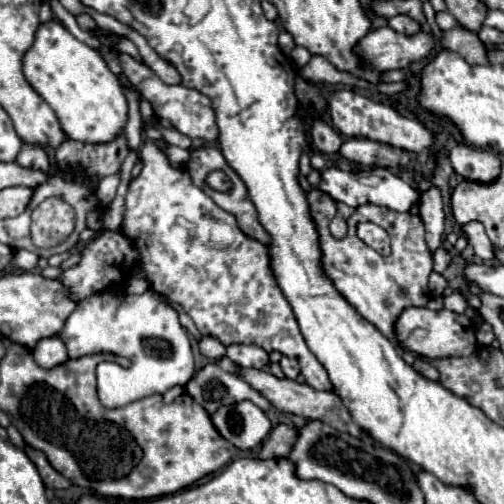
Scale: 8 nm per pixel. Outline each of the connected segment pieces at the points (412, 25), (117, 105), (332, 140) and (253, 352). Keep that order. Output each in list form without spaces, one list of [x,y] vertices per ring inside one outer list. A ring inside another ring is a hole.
[[[393,16],[387,22],[389,22],[389,26],[395,32],[401,32],[401,34],[415,34],[415,32],[419,32],[419,22],[415,22],[409,16]]]
[[[57,18],[41,24],[35,32],[33,46],[23,56],[23,74],[27,82],[33,86],[33,90],[53,108],[57,114],[57,120],[61,124],[61,130],[81,142],[111,142],[117,134],[123,132],[123,126],[127,122],[127,100],[123,96],[123,88],[119,78],[107,68],[105,60],[97,50],[91,46],[79,42]]]
[[[317,118],[313,124],[311,124],[311,140],[315,144],[315,148],[323,154],[335,154],[339,152],[341,144],[343,144],[343,138],[337,130],[333,130],[329,124],[325,124],[325,120]]]
[[[231,344],[227,348],[227,356],[239,366],[239,368],[255,368],[263,370],[269,366],[269,354],[261,350],[259,346],[243,346],[243,344]]]

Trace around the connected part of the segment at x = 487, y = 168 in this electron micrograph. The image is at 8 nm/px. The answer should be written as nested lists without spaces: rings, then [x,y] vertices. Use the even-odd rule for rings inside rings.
[[[459,144],[449,152],[449,158],[451,156],[453,156],[453,170],[461,174],[465,180],[487,184],[493,182],[501,172],[499,154],[495,154],[493,150]]]

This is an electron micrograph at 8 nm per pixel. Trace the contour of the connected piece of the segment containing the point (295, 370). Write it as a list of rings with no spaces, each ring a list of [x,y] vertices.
[[[283,356],[279,364],[281,364],[281,370],[283,370],[283,374],[285,374],[287,378],[295,380],[295,378],[299,376],[299,362],[297,362],[295,358],[287,358],[287,356]]]

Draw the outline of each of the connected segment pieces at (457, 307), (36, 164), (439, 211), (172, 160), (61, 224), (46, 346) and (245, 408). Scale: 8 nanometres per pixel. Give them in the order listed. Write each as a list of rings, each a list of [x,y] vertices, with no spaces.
[[[451,294],[451,296],[445,296],[445,308],[457,314],[463,314],[467,310],[467,302],[461,294]]]
[[[23,144],[21,152],[17,156],[17,164],[33,166],[33,168],[39,168],[39,170],[49,170],[51,168],[45,150],[37,144]]]
[[[429,188],[427,192],[421,194],[419,216],[425,224],[425,232],[427,232],[425,238],[429,252],[435,252],[441,246],[441,236],[443,236],[443,204],[437,188]]]
[[[167,144],[167,158],[169,158],[169,164],[171,164],[171,166],[181,168],[181,166],[185,166],[185,162],[189,160],[189,152],[183,150],[183,148],[177,148],[177,146]]]
[[[49,198],[33,210],[31,240],[39,248],[51,248],[61,244],[75,226],[75,218],[69,216],[69,206],[61,198]]]
[[[59,336],[41,338],[37,342],[37,346],[33,348],[33,356],[35,356],[35,362],[41,368],[53,368],[53,366],[69,360],[69,354],[65,350],[65,344],[61,342]]]
[[[239,402],[221,406],[211,416],[219,434],[239,450],[253,450],[271,432],[271,422],[253,402]]]

